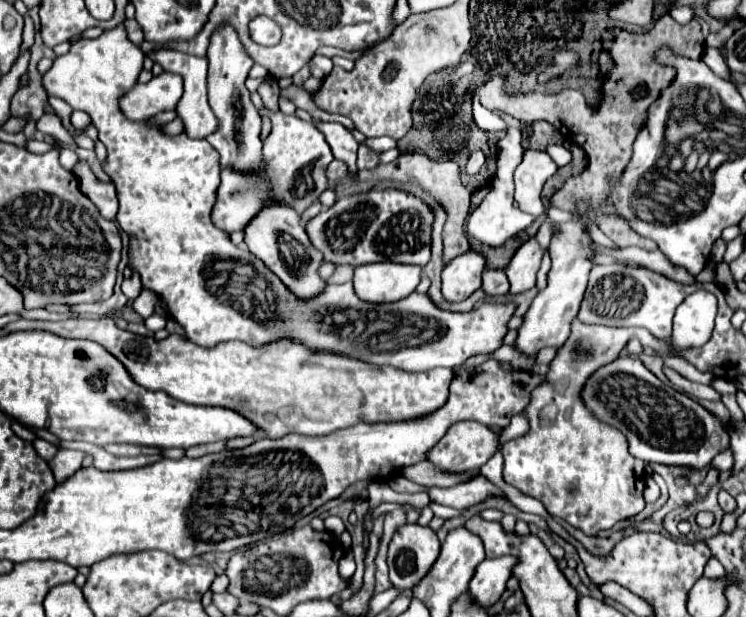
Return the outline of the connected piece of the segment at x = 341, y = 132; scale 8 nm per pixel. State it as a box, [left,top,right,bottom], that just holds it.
[314,121,358,167]

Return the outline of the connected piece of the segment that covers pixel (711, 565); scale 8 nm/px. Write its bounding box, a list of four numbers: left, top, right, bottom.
[704,557,726,579]

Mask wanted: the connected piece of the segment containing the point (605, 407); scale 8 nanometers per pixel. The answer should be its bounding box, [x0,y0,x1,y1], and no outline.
[582,357,728,467]

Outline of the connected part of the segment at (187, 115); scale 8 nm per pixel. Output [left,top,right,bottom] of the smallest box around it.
[150,51,218,139]

